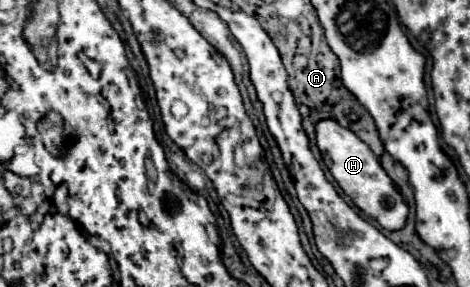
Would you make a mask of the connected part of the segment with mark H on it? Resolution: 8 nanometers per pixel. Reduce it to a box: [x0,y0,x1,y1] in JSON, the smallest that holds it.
[315,120,409,230]

